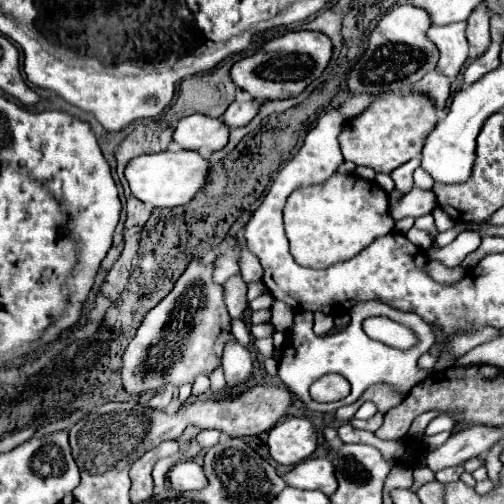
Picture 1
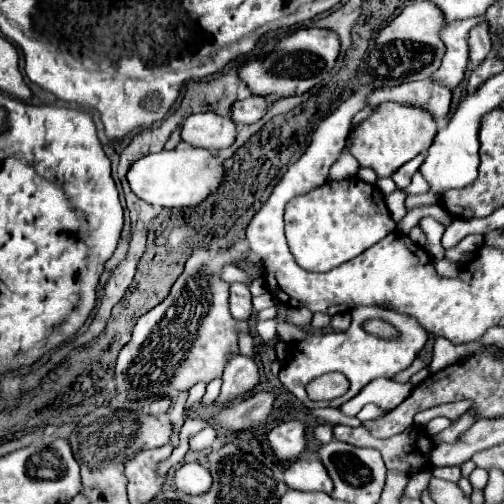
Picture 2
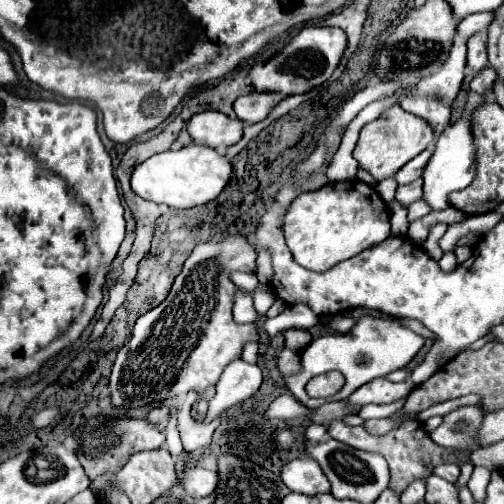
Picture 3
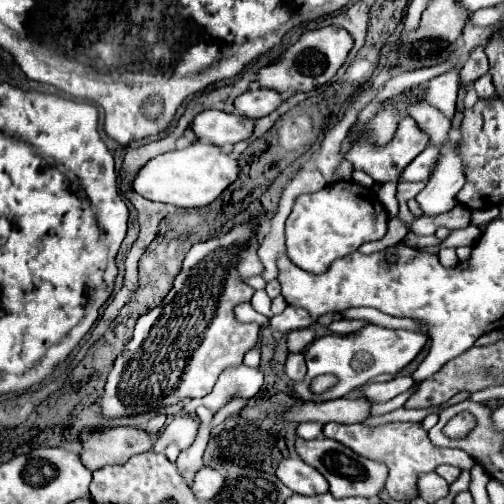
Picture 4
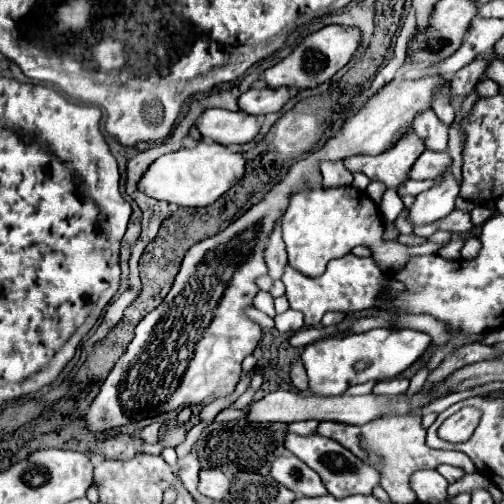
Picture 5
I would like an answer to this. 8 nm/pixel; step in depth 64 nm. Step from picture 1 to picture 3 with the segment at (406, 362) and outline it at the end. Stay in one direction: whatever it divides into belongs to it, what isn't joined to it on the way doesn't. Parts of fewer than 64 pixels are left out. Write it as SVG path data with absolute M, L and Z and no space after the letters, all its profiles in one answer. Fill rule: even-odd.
M364 316L364 318L358 318L356 326L352 328L352 334L326 334L326 336L318 336L312 344L308 344L300 352L302 370L294 376L284 376L284 382L300 404L304 404L306 408L318 408L326 402L346 400L362 384L366 384L374 378L386 376L394 370L404 368L418 354L418 350L422 346L424 346L424 338L414 334L412 330L404 328L400 322L396 322L396 320L378 320L378 318L372 318L372 316ZM330 370L338 370L340 374L344 374L344 378L346 378L344 388L340 388L334 396L328 396L324 400L310 398L304 390L306 382L310 378L318 376L318 374L326 374Z

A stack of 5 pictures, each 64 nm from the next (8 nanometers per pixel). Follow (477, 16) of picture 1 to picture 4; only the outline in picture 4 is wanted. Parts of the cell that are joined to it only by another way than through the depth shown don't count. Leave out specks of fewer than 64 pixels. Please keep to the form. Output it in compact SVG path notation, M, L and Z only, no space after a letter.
M474 48L470 58L466 60L466 64L460 68L460 84L462 86L470 86L474 84L480 76L484 76L488 72L488 58L484 48Z

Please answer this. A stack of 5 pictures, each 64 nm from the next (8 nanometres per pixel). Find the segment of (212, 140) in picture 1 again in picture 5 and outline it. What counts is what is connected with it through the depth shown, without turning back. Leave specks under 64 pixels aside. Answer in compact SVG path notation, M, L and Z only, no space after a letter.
M206 110L200 118L198 130L204 138L212 138L224 146L246 144L260 132L260 118L248 116L246 112L232 110Z

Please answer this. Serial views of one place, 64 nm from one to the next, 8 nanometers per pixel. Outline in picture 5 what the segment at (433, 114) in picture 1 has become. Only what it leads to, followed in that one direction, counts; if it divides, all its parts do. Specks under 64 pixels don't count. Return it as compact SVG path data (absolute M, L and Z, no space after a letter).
M406 132L388 152L378 156L352 156L344 160L344 166L350 172L362 172L370 180L384 182L388 188L398 190L408 180L408 172L422 152L424 142L414 132Z

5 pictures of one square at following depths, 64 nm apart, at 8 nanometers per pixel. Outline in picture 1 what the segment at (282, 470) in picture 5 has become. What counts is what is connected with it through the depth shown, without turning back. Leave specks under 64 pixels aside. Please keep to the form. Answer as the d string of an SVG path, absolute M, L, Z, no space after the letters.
M308 458L296 464L286 476L288 486L302 488L302 490L320 490L326 496L332 496L338 488L334 466L328 458Z

